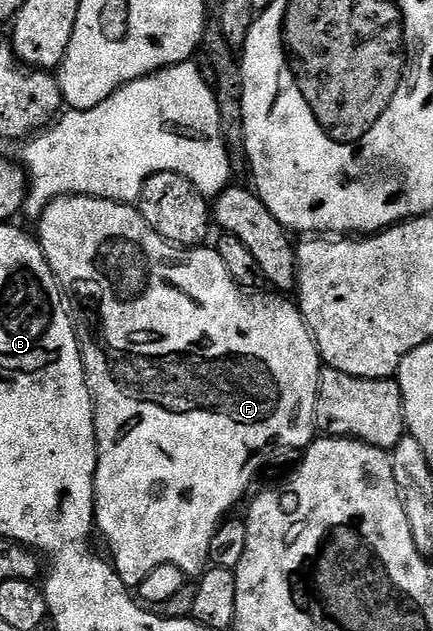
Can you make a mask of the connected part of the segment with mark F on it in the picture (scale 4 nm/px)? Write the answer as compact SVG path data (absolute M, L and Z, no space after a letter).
M63 195L61 198L47 204L42 215L37 220L37 226L39 226L39 232L37 232L39 248L42 249L49 261L49 269L55 274L55 280L59 282L66 302L69 304L70 314L73 316L75 335L79 338L79 351L83 354L83 371L87 375L87 388L91 391L91 399L95 403L95 442L99 457L95 466L95 526L98 534L103 534L107 538L108 545L111 546L112 556L110 555L110 558L113 560L115 572L129 589L138 588L139 583L145 581L145 577L149 577L149 573L153 573L153 569L157 569L157 565L177 565L183 570L184 576L198 577L209 566L211 558L209 545L213 541L213 533L219 528L220 523L223 522L228 512L230 512L227 510L250 489L251 482L255 479L255 474L262 469L263 462L267 459L267 451L287 451L290 447L306 449L311 446L313 440L316 438L321 360L315 339L312 337L310 329L307 328L307 323L303 320L303 315L299 312L298 306L292 300L291 303L287 300L290 298L284 297L279 293L271 293L275 295L260 294L258 296L258 298L260 297L259 303L254 303L251 300L254 298L244 288L236 285L233 277L229 277L229 269L225 269L225 261L221 261L218 250L214 246L177 247L173 243L167 243L157 232L149 229L145 217L141 217L141 213L134 206L125 203L114 203L112 199L94 199L91 195Z

